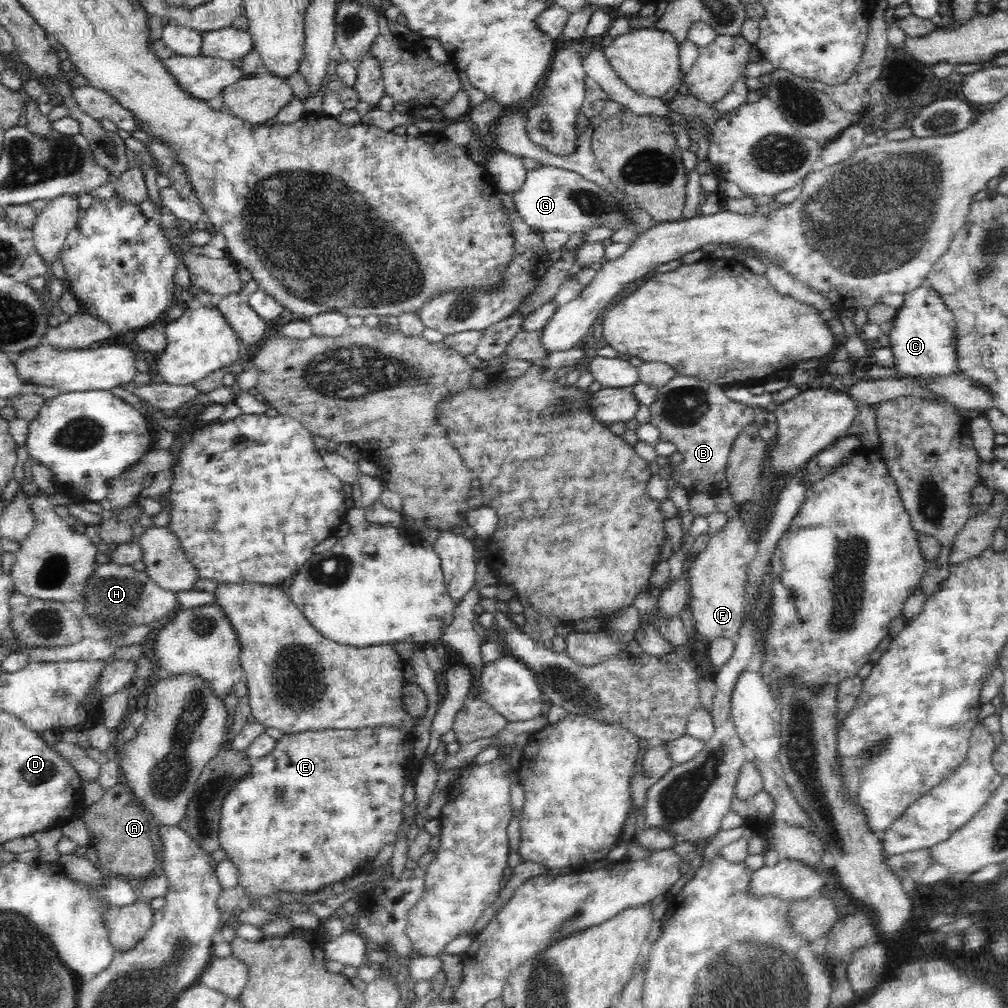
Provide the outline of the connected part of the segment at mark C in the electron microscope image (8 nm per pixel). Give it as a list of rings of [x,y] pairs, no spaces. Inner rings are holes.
[[[922,283],[912,292],[904,294],[904,302],[893,318],[893,327],[885,337],[886,343],[894,353],[896,372],[905,378],[932,380],[950,374],[958,374],[957,367],[957,324],[950,308],[944,304],[942,296]]]

